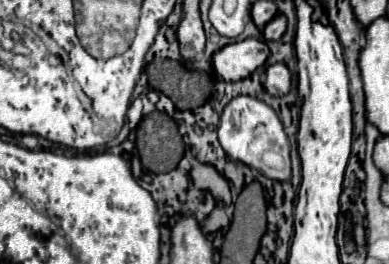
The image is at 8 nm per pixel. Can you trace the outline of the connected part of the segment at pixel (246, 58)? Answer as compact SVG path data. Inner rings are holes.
M244 39L218 49L212 57L212 71L220 81L242 81L268 59L268 45L260 39Z

